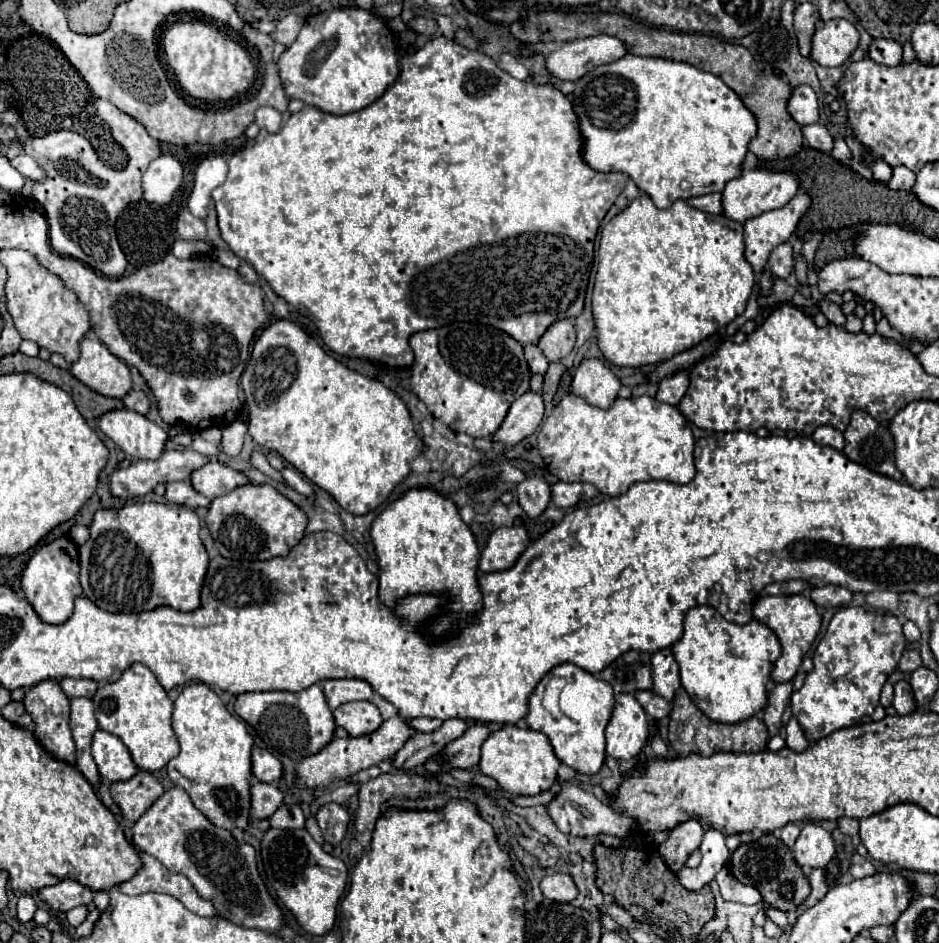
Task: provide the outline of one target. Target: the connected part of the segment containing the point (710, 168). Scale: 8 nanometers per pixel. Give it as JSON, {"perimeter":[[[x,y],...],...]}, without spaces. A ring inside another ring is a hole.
{"perimeter":[[[627,53],[619,61],[595,67],[581,77],[575,83],[571,101],[573,107],[579,105],[577,123],[583,139],[583,161],[595,171],[627,173],[659,209],[671,207],[677,199],[721,193],[727,181],[739,177],[747,145],[757,133],[757,123],[751,111],[717,75],[671,59],[637,57]]]}

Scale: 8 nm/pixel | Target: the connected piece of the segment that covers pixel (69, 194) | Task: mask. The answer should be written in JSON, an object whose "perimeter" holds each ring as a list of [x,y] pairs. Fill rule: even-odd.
{"perimeter":[[[123,113],[121,117],[123,117],[123,147],[129,155],[129,163],[121,173],[107,165],[101,165],[101,159],[93,151],[91,143],[79,133],[53,131],[47,133],[45,137],[33,137],[25,129],[21,117],[19,125],[15,127],[17,135],[25,141],[23,151],[33,159],[39,159],[39,167],[43,167],[45,173],[45,179],[39,179],[39,183],[33,181],[31,195],[45,209],[49,221],[51,247],[59,255],[79,259],[81,263],[87,263],[89,267],[107,277],[121,277],[127,267],[127,259],[115,235],[115,221],[129,203],[141,201],[143,171],[149,167],[153,159],[161,155],[159,143],[153,137],[149,137],[145,127],[141,127],[137,121],[133,121]]]}

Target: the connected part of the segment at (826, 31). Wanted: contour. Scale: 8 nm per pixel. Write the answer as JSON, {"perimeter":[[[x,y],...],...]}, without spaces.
{"perimeter":[[[831,19],[817,27],[811,39],[811,59],[823,67],[839,67],[859,43],[857,29],[845,19]]]}

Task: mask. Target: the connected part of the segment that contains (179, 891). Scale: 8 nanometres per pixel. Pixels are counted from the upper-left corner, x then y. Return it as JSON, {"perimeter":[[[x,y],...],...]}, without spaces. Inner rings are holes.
{"perimeter":[[[141,853],[141,861],[143,861],[143,867],[139,869],[139,873],[131,881],[121,883],[119,891],[123,891],[125,895],[141,895],[147,891],[173,895],[189,911],[201,917],[219,917],[219,911],[215,909],[215,905],[199,897],[199,893],[195,891],[195,887],[185,875],[175,875],[167,871],[167,867],[163,867],[155,857],[147,853]]]}

